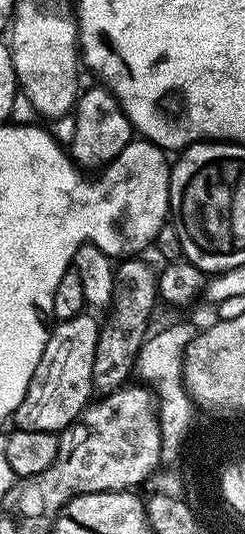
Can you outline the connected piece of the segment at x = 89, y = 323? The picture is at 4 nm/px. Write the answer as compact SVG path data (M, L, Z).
M81 314L69 320L61 320L49 331L46 350L42 350L38 370L34 370L26 398L22 398L16 411L16 428L59 434L80 419L80 413L88 407L94 396L91 374L101 327L98 320L88 315Z

